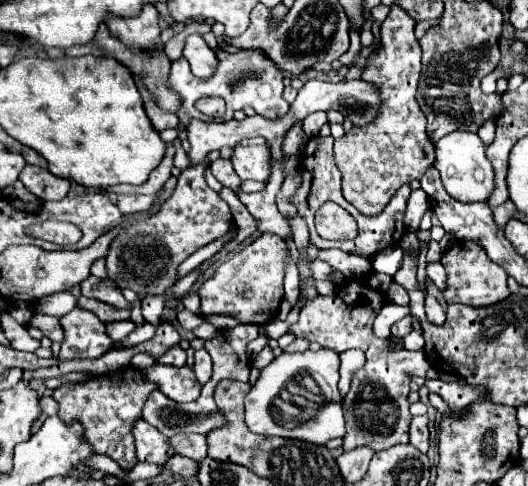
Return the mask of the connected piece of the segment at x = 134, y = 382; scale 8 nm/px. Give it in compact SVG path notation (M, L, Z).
M122 367L106 375L90 377L82 383L62 383L58 389L54 389L52 399L60 405L60 419L82 419L82 425L86 427L86 439L92 443L96 453L112 457L122 469L132 469L136 459L130 423L142 417L142 399L146 399L146 395L154 389L154 383L146 383L138 369L130 371L130 367Z

